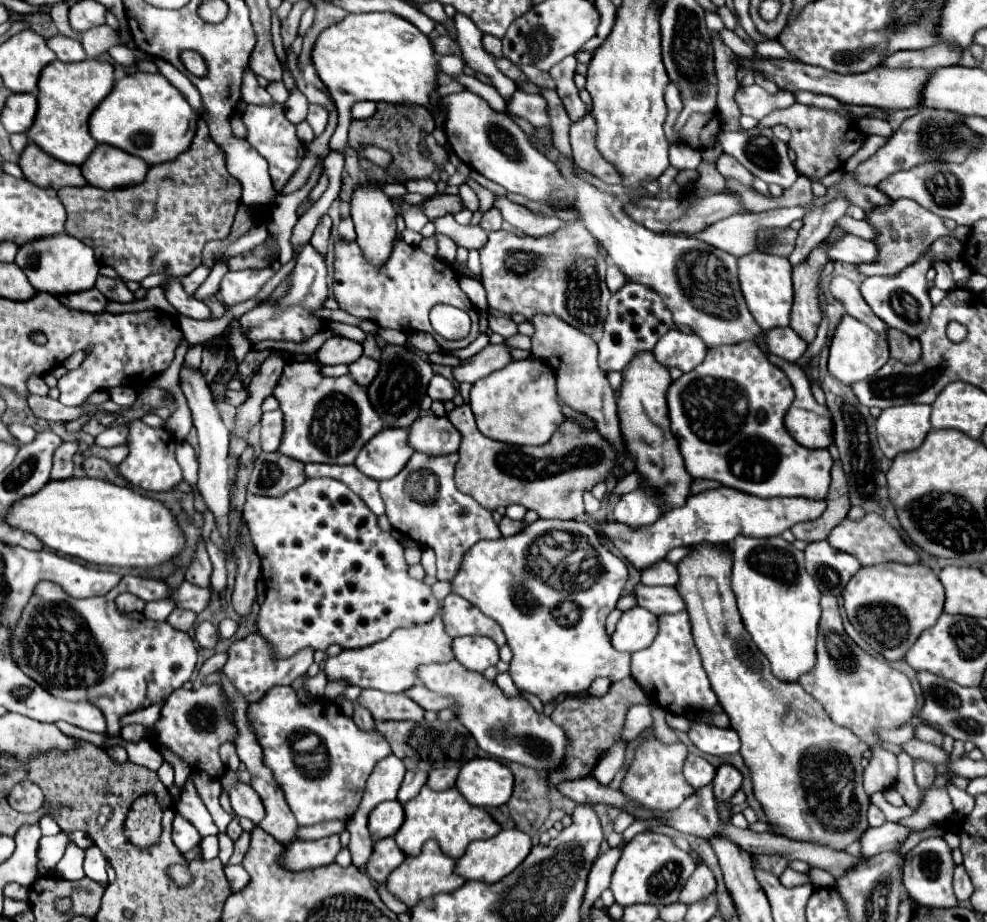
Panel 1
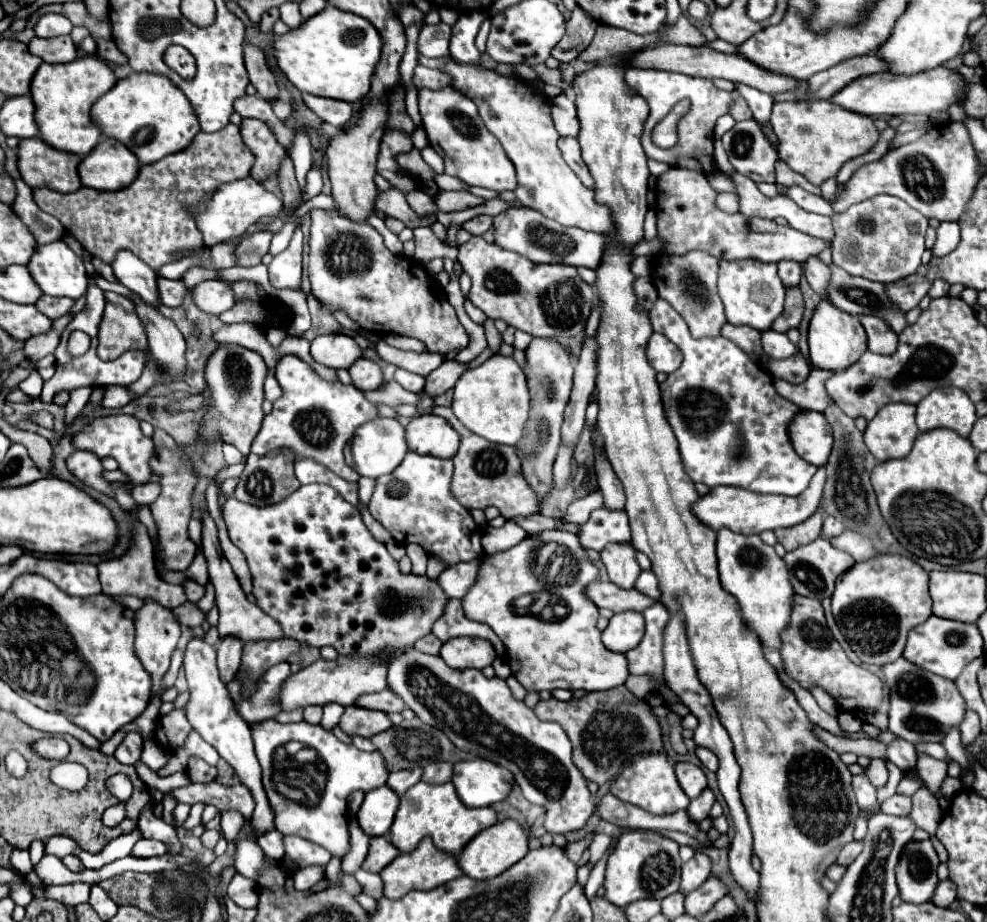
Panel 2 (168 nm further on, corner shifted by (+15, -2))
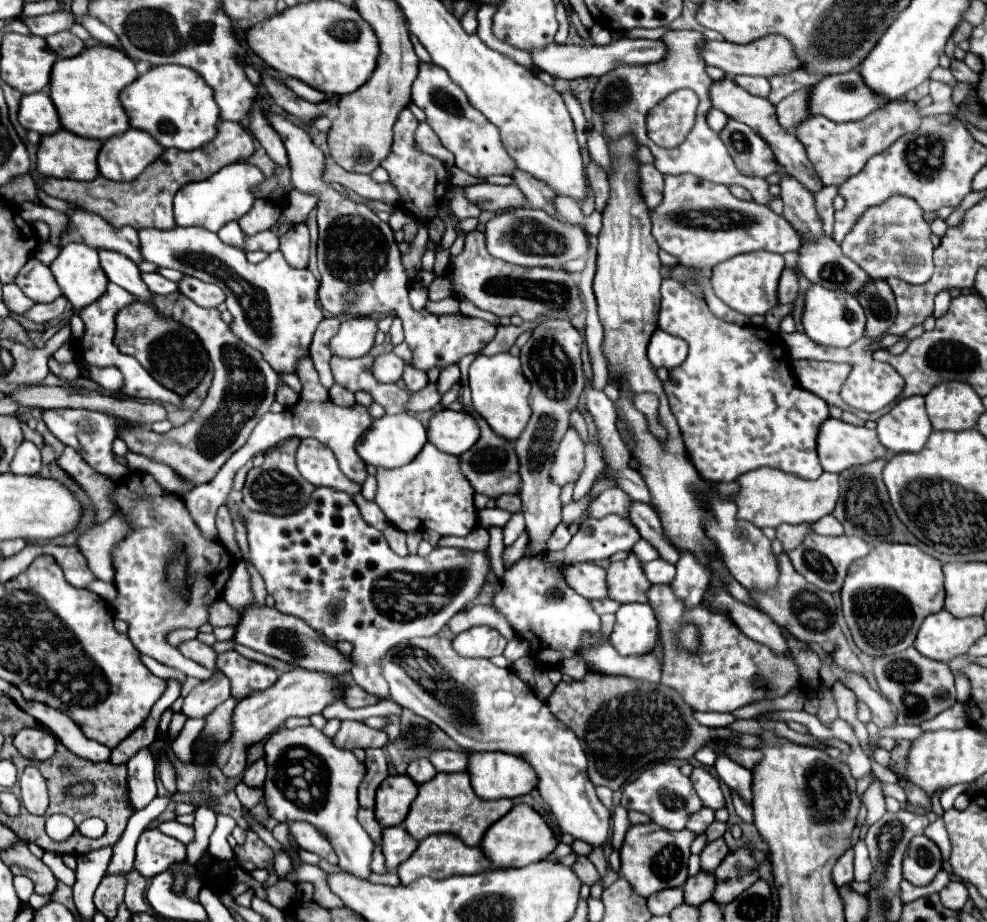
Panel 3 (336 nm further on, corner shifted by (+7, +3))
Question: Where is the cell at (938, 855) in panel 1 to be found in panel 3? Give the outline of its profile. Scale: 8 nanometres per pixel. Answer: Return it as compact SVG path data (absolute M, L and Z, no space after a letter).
M915 836L903 860L903 878L915 886L927 886L941 870L941 850L927 836Z

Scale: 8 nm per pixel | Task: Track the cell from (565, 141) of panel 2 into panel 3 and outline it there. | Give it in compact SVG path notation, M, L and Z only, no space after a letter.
M589 160L587 178L589 178L589 184L591 184L593 194L595 194L595 208L601 212L601 210L605 208L605 202L607 202L607 196L609 196L607 176L605 176L605 172L599 168L599 164L595 164L593 160Z

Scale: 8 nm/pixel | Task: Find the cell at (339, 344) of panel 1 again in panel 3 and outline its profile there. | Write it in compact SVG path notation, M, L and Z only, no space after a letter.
M369 316L345 320L341 324L339 332L331 338L329 350L333 356L361 358L361 356L369 354L375 332L377 332L377 320L373 320Z

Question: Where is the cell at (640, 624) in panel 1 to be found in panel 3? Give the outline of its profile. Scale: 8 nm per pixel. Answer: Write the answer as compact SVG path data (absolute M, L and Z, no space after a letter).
M623 604L611 632L613 648L623 654L645 654L655 648L657 620L649 604Z

